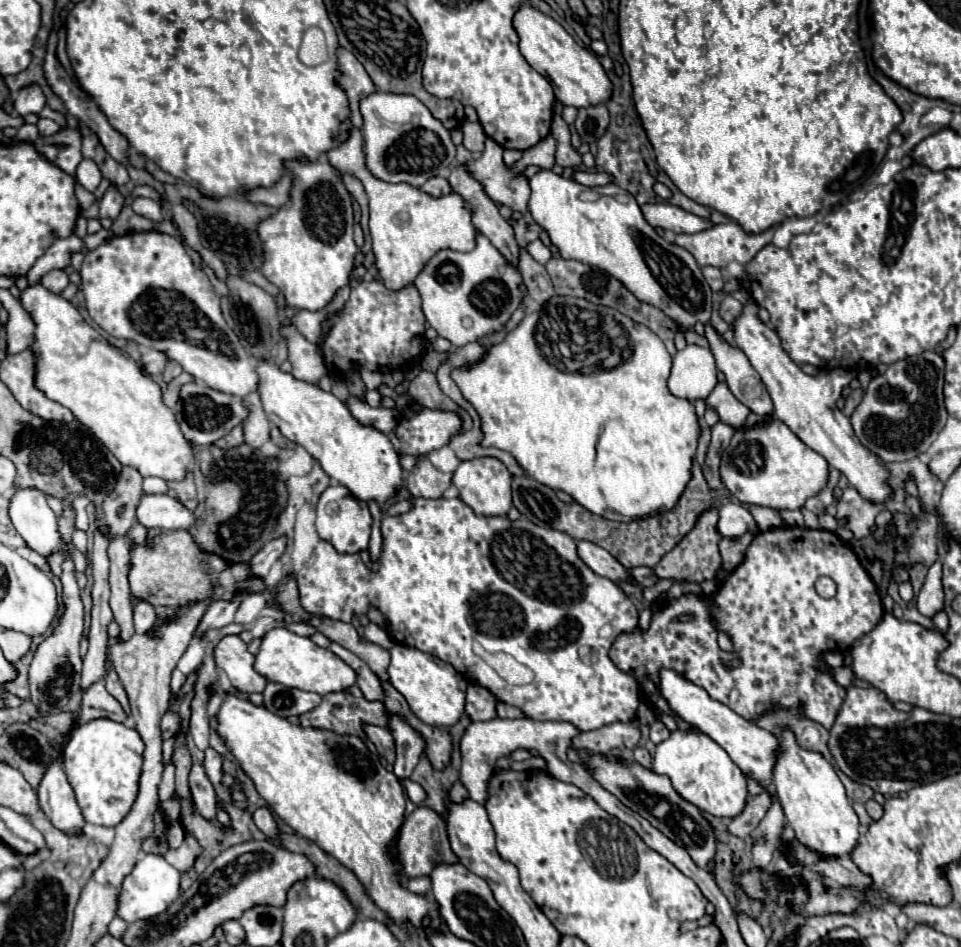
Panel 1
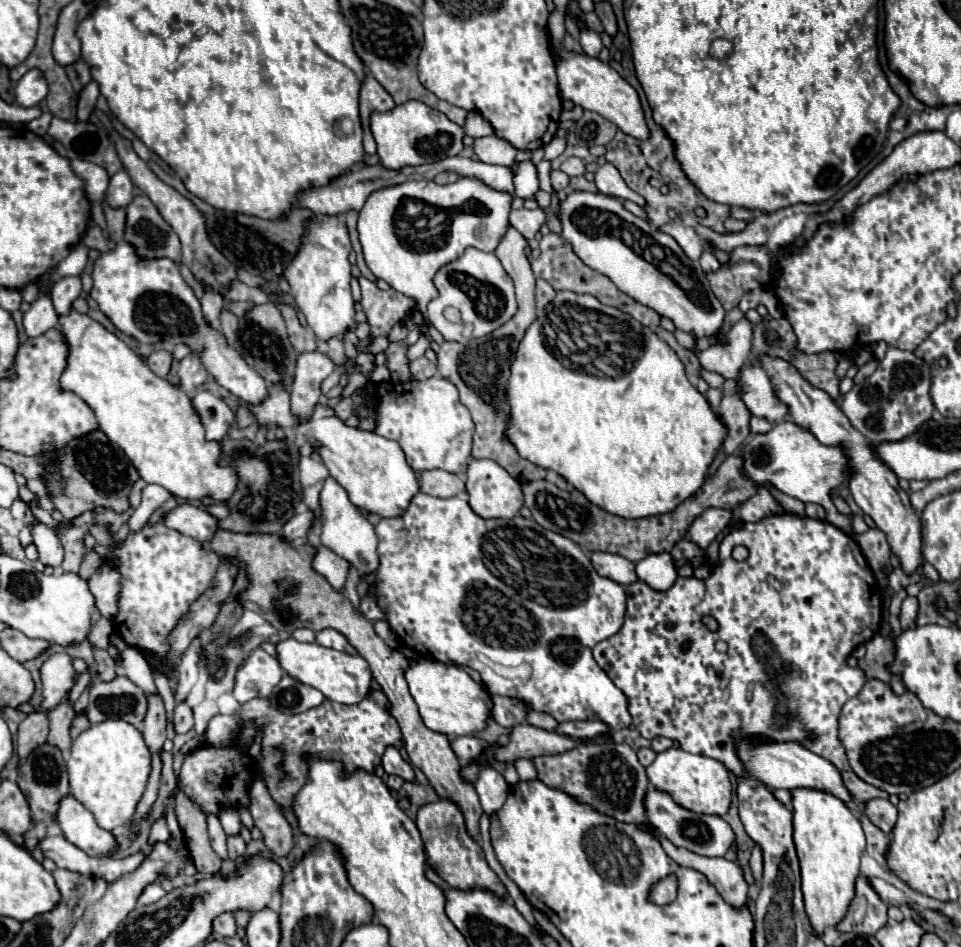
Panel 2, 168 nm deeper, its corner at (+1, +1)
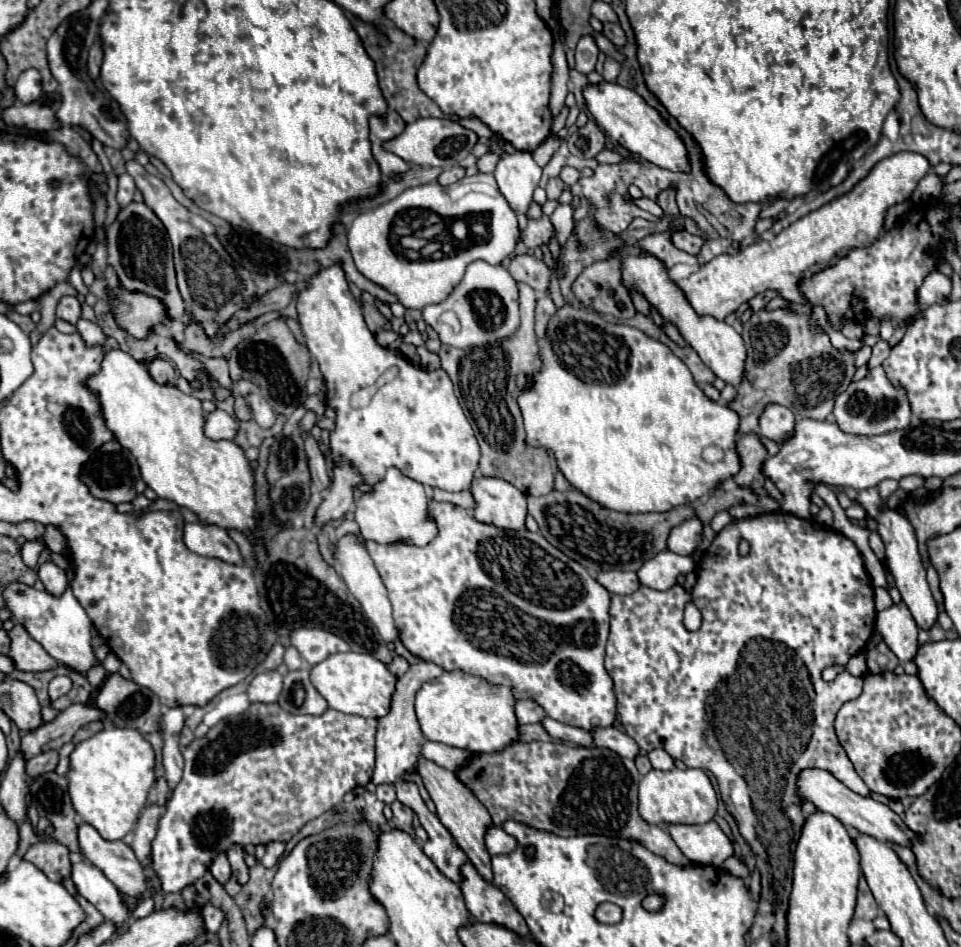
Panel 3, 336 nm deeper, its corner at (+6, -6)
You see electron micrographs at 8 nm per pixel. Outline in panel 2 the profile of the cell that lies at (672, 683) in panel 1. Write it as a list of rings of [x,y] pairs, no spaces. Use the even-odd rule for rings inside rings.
[[[745,738],[745,740],[739,742],[739,756],[741,756],[749,776],[761,780],[769,788],[787,788],[787,790],[811,788],[811,790],[821,790],[821,792],[827,792],[827,794],[843,800],[843,804],[849,810],[861,810],[861,812],[865,810],[865,802],[855,802],[853,796],[849,794],[847,786],[843,784],[841,770],[835,764],[831,764],[823,756],[817,756],[817,754],[809,752],[807,748],[801,748],[795,742],[789,742],[789,744],[765,744],[763,742],[763,744],[759,744],[755,740]]]

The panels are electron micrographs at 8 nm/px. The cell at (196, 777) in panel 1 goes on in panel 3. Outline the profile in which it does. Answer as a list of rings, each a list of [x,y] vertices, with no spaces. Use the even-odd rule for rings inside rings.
[[[220,853],[216,855],[216,859],[212,859],[210,863],[210,873],[220,881],[220,883],[226,883],[228,877],[230,877],[230,863],[226,859],[226,853]]]

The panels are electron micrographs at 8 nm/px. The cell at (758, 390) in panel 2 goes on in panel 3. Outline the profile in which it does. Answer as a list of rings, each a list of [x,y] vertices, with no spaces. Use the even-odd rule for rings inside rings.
[[[768,403],[760,415],[760,435],[782,443],[786,437],[792,435],[794,429],[794,415],[788,407]]]

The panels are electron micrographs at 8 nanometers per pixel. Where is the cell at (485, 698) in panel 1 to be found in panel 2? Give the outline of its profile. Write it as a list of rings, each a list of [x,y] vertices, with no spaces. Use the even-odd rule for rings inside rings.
[[[493,696],[493,710],[491,718],[499,722],[505,728],[513,728],[515,724],[521,724],[527,720],[527,704],[517,700],[517,698],[503,698],[503,696]]]

